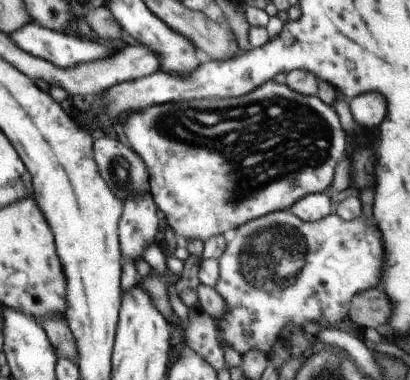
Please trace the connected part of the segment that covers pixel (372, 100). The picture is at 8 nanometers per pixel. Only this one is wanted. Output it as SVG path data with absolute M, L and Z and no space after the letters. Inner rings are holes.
M364 93L349 100L350 111L354 121L360 127L376 128L386 117L386 101L380 93Z

